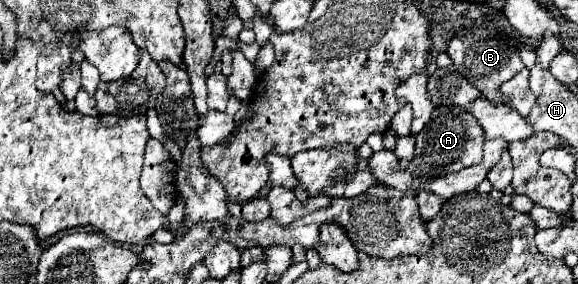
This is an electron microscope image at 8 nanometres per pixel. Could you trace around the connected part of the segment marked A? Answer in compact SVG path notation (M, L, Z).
M440 107L432 113L432 119L416 137L416 151L410 163L410 171L418 179L444 177L446 173L458 173L464 167L478 165L482 161L484 135L480 125L462 107Z

